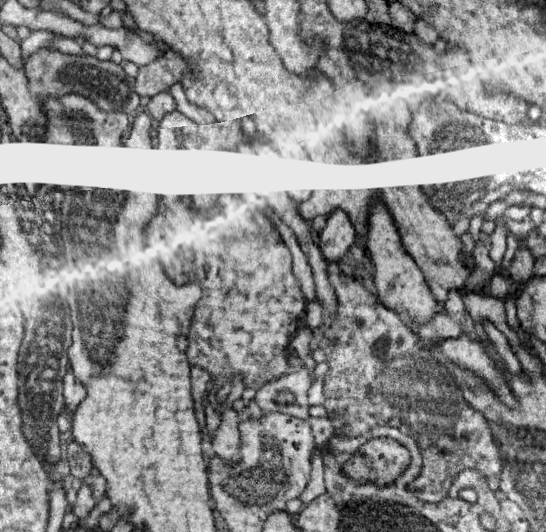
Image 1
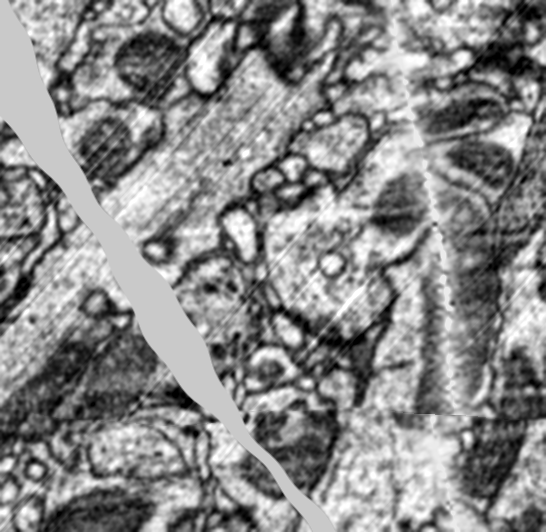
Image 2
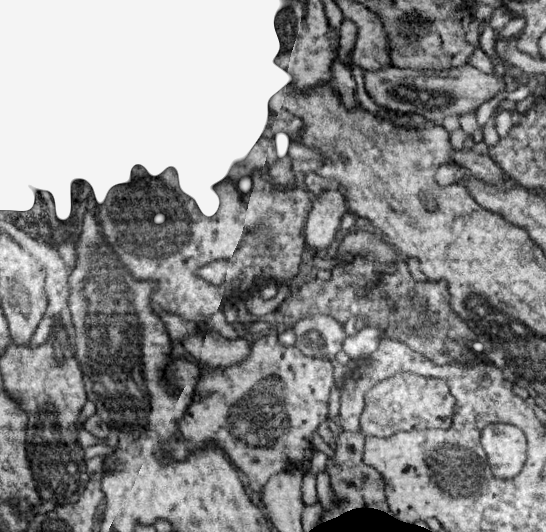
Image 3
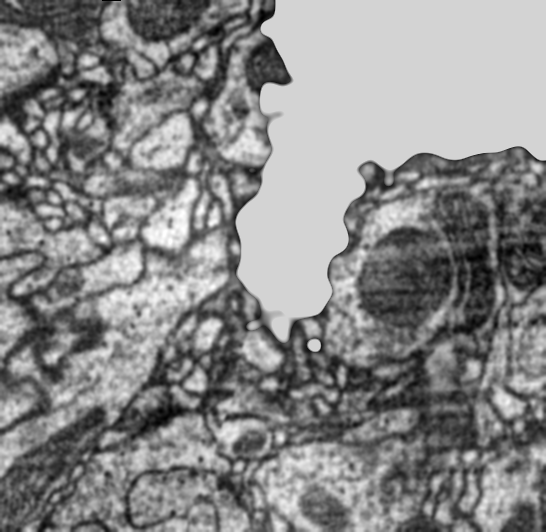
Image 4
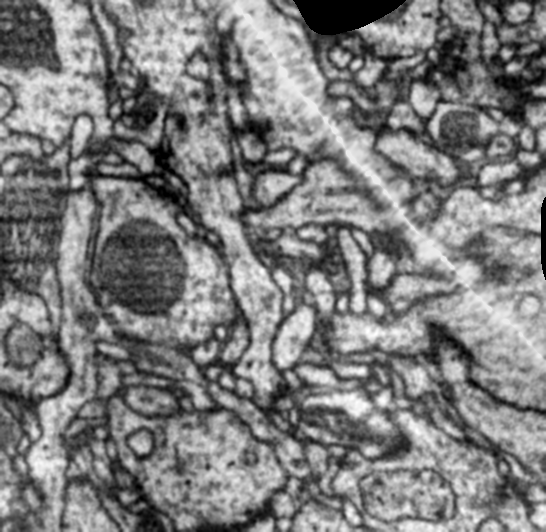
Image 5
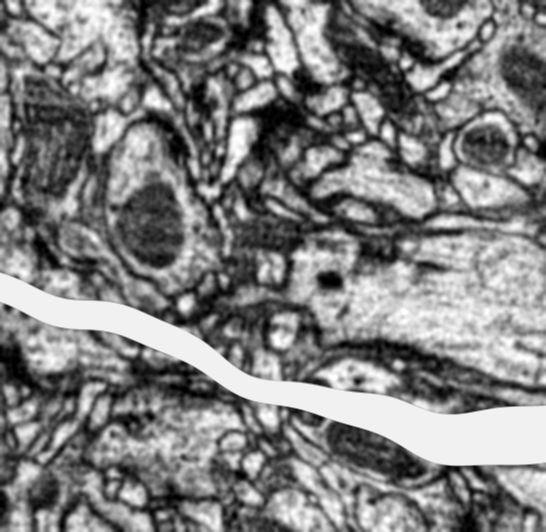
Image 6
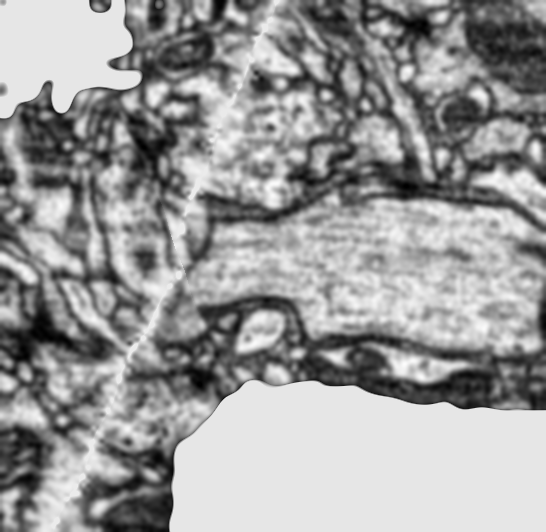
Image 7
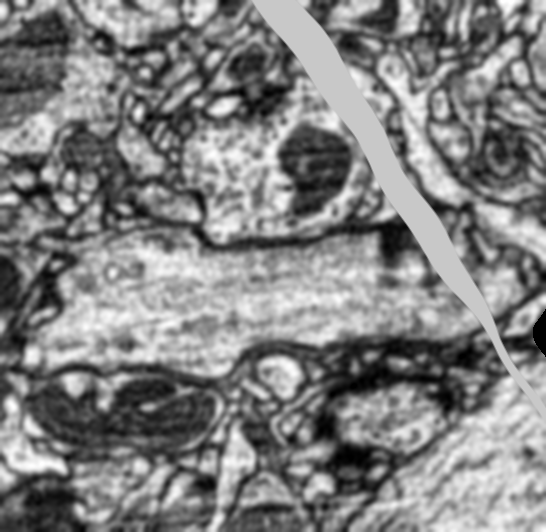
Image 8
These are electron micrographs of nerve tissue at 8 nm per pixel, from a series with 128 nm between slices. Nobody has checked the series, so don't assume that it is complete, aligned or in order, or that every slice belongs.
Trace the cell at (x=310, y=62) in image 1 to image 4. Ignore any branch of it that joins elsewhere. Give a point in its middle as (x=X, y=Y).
(x=165, y=147)

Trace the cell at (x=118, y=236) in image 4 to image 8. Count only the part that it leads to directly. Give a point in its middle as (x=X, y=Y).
(x=184, y=92)

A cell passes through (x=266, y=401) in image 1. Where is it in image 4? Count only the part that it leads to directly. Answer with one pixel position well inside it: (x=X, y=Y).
(x=250, y=438)

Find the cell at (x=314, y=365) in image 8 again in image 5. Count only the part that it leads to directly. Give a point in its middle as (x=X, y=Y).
(x=238, y=342)

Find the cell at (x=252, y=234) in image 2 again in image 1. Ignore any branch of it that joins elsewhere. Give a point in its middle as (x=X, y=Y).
(x=339, y=236)

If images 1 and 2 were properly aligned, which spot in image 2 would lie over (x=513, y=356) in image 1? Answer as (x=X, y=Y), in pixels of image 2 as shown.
(x=27, y=327)

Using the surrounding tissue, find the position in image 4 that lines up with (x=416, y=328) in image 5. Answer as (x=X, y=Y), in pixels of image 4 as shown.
(x=150, y=334)

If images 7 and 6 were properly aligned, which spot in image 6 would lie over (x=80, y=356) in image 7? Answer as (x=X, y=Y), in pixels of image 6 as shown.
(x=73, y=356)

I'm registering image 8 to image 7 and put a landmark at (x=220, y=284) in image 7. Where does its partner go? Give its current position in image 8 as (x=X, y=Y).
(x=312, y=312)

